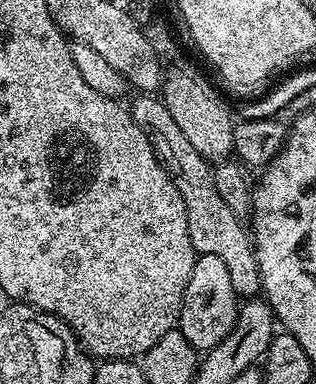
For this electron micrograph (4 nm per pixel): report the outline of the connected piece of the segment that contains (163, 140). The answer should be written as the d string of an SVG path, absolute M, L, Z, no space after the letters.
M139 93L129 102L131 118L141 131L151 138L151 146L157 159L163 164L163 170L173 179L173 187L181 191L181 199L185 199L185 219L189 223L189 239L193 243L196 254L217 255L229 270L229 279L233 283L233 291L240 298L251 299L262 290L259 264L255 258L255 247L248 226L220 198L214 186L212 166L196 149L189 144L189 138L177 127L173 115L169 115L169 107L158 97L149 93Z

